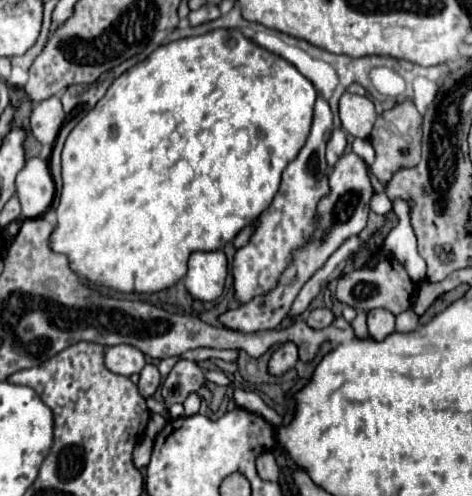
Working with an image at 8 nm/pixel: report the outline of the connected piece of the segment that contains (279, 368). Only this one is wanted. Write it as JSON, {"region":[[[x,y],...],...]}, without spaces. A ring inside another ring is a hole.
{"region":[[[285,343],[271,355],[269,371],[271,375],[283,375],[287,369],[295,367],[295,363],[297,363],[297,346],[293,343]]]}

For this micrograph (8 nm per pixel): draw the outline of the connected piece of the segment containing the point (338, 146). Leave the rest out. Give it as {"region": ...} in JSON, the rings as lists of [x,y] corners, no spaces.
{"region":[[[335,127],[333,133],[331,133],[331,139],[327,143],[327,163],[329,163],[329,167],[333,167],[337,163],[337,159],[343,155],[345,147],[347,147],[345,131],[341,127]]]}

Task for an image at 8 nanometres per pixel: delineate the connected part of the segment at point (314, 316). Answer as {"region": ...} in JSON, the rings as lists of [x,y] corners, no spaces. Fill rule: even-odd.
{"region":[[[323,307],[323,309],[313,309],[313,311],[311,311],[311,315],[309,315],[309,319],[307,319],[307,325],[313,327],[313,329],[325,329],[325,327],[329,327],[333,321],[335,321],[333,311],[327,309],[327,307]]]}

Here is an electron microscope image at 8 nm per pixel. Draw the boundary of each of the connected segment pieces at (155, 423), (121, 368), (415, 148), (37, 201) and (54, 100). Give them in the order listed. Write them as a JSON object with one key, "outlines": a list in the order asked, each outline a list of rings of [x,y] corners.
{"outlines":[[[[153,415],[151,417],[151,421],[147,423],[147,431],[145,431],[145,435],[149,437],[149,439],[155,439],[155,435],[163,429],[163,425],[167,423],[167,419],[165,417],[159,417],[159,415]]],[[[113,345],[105,349],[105,367],[111,373],[129,377],[133,373],[139,373],[143,365],[145,365],[145,355],[133,345]]],[[[405,101],[377,117],[369,141],[373,143],[375,153],[377,153],[375,163],[371,165],[371,173],[381,183],[387,183],[395,171],[403,167],[415,167],[419,163],[421,159],[421,121],[423,117],[419,115],[419,111],[415,109],[411,101]]],[[[27,159],[27,165],[17,175],[17,197],[21,201],[25,219],[41,217],[51,207],[55,183],[45,161]]],[[[49,97],[49,99],[35,105],[33,115],[31,115],[31,133],[43,145],[53,145],[65,117],[67,115],[63,111],[63,105],[61,105],[59,97]]]]}

